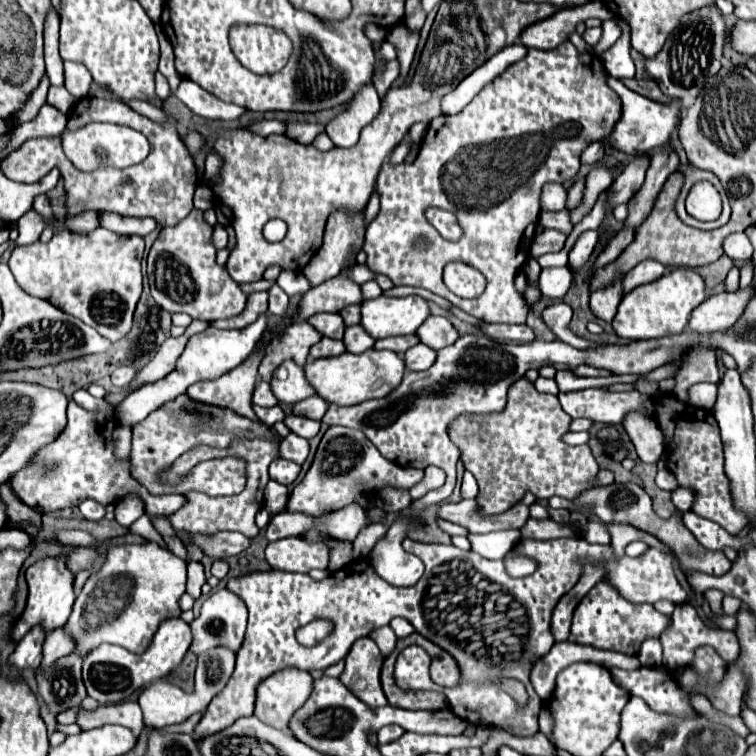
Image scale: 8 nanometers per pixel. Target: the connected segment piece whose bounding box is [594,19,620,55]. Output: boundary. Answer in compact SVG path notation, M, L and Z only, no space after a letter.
M614 19L604 21L604 23L602 23L602 37L600 37L600 41L594 45L594 51L596 51L598 55L604 53L618 37L620 37L620 27L618 27L618 23L616 23Z

